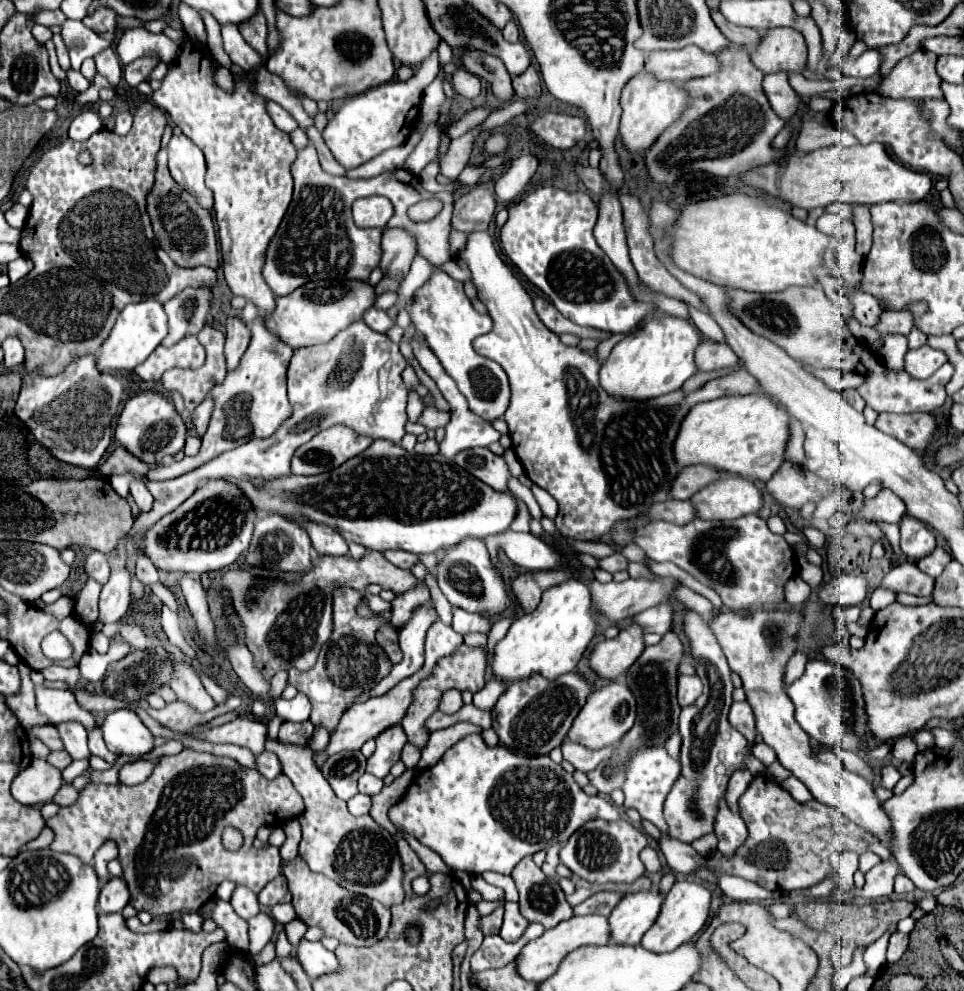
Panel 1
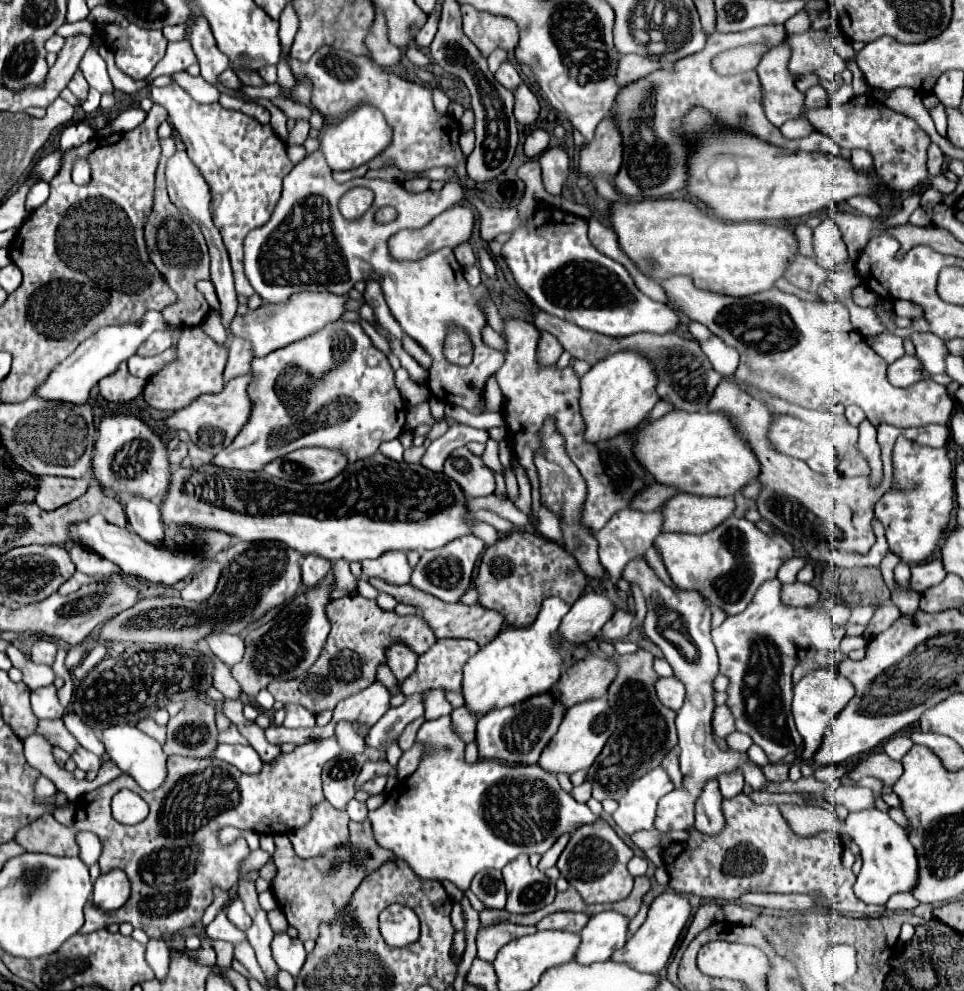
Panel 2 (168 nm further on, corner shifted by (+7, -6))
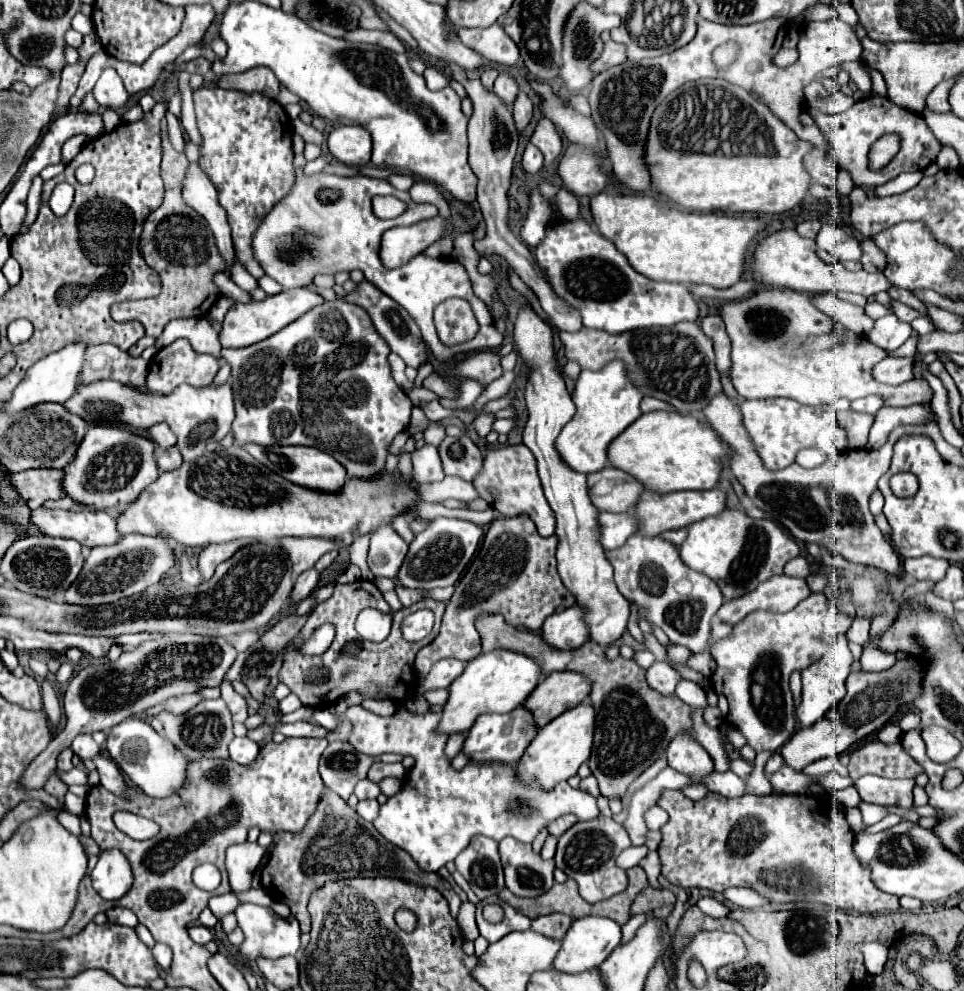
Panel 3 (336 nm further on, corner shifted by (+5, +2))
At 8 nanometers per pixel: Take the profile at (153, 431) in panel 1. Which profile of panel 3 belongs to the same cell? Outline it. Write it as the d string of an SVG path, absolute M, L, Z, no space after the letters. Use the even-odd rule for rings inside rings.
M89 426L83 444L79 444L79 452L75 452L75 460L63 468L63 492L87 510L119 510L159 478L153 450L155 444L151 440L129 430L115 426Z

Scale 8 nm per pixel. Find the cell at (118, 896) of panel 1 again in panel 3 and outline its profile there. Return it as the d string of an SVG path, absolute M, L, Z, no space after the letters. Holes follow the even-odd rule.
M103 850L91 872L91 880L101 898L119 900L121 896L125 896L125 892L129 892L133 884L129 860L123 856L121 850Z

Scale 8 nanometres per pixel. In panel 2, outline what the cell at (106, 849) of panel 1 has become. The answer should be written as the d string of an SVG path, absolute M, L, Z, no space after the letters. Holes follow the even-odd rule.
M81 832L79 836L79 848L81 848L81 854L79 858L87 864L87 866L93 866L97 864L99 856L101 856L101 840L95 836L95 834L89 834L89 832Z

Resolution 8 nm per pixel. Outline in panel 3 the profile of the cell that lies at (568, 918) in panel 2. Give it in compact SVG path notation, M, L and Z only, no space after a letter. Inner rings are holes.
M547 914L547 916L539 916L533 920L531 924L531 930L533 932L539 932L547 938L553 938L553 940L561 940L565 936L565 932L569 930L571 926L571 918L565 916L565 914Z

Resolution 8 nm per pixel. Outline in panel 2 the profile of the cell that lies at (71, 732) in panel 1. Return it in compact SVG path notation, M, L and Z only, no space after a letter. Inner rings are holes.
M77 748L73 754L71 754L71 760L77 764L77 768L81 768L83 772L89 772L89 770L99 770L101 768L101 760L99 756L87 752L85 748Z

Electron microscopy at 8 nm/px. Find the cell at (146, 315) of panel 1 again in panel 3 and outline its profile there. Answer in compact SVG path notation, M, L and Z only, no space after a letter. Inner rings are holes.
M73 344L73 346L67 346L55 354L49 354L45 356L43 360L35 362L25 378L17 384L15 392L11 394L11 400L7 402L1 402L1 408L7 412L7 414L15 414L19 410L25 410L25 408L31 408L35 404L43 404L43 402L59 402L63 404L65 400L69 400L69 396L75 392L75 388L81 384L79 380L79 370L83 366L83 354L85 354L85 344Z

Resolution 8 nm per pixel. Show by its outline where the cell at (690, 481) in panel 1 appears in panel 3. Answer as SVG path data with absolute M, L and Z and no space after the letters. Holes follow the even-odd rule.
M613 466L589 474L587 486L591 502L599 512L631 512L645 490L635 478Z

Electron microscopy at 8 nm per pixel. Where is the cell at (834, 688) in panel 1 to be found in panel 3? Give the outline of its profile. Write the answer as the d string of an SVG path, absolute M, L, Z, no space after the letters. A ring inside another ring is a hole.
M833 644L829 648L829 652L825 656L821 656L817 662L813 662L809 668L805 668L801 672L801 680L803 680L803 700L801 706L797 708L797 718L801 726L811 726L815 722L819 722L831 708L835 702L843 700L845 696L845 680L851 674L851 666L853 666L853 656L845 644Z

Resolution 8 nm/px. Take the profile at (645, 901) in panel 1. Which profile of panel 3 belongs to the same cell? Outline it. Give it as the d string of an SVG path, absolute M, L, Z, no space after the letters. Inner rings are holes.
M585 916L571 924L569 932L563 938L559 954L555 956L555 966L551 968L557 972L569 972L569 974L591 970L599 966L615 950L619 942L621 942L621 926L617 922L613 922L611 918L601 918L601 916Z

